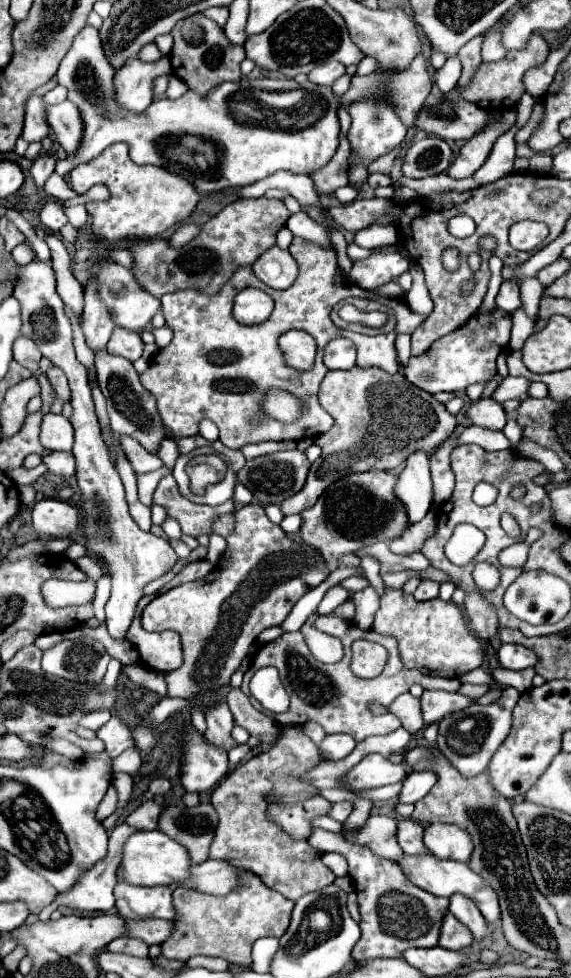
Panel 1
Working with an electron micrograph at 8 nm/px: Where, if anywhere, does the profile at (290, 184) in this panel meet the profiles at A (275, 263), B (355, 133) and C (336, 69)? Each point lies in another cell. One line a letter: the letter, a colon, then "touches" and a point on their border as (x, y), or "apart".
A: apart
B: apart
C: apart

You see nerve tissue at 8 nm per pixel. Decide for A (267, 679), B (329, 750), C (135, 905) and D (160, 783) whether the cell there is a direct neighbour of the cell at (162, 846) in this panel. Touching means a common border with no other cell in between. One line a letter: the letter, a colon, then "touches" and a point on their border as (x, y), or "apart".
A: apart
B: apart
C: touches (144, 885)
D: apart

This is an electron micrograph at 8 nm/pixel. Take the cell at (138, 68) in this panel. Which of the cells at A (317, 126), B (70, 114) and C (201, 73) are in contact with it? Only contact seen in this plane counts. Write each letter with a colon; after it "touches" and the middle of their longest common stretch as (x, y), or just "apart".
A: touches (123, 105)
B: apart
C: touches (170, 63)

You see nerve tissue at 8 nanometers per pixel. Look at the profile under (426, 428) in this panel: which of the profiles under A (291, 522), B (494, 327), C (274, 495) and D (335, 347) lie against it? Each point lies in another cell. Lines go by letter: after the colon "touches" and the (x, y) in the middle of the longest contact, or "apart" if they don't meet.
A: touches (292, 514)
B: touches (415, 384)
C: touches (303, 485)
D: touches (342, 369)

